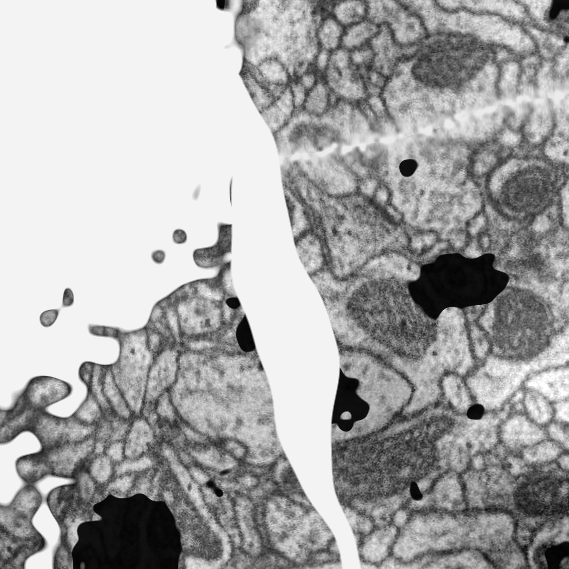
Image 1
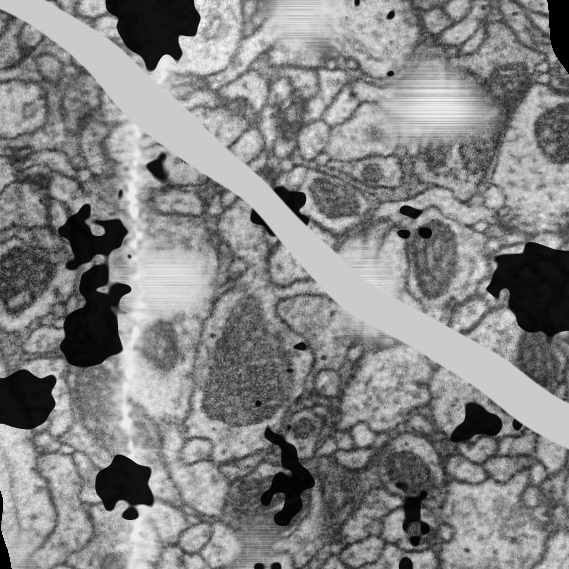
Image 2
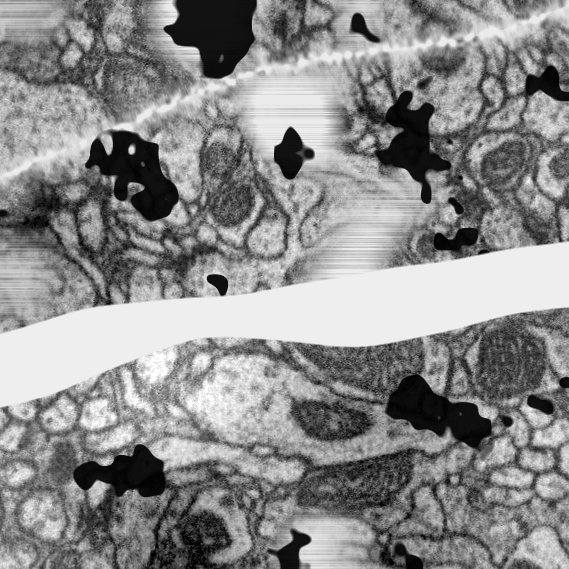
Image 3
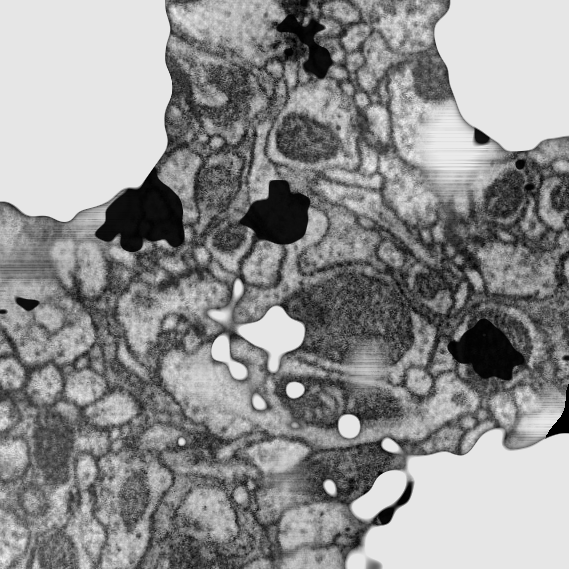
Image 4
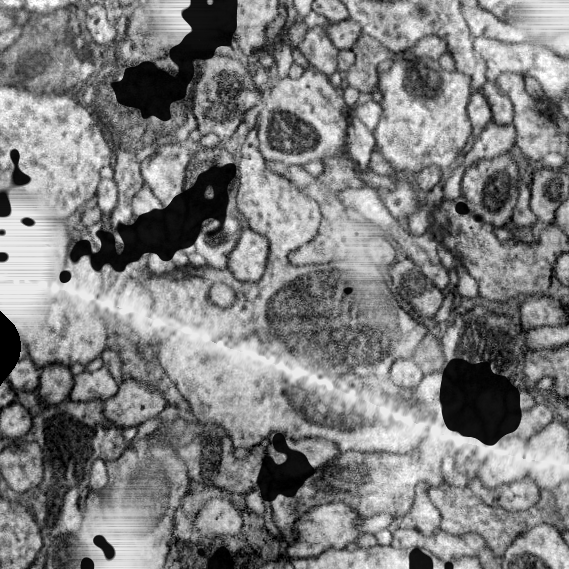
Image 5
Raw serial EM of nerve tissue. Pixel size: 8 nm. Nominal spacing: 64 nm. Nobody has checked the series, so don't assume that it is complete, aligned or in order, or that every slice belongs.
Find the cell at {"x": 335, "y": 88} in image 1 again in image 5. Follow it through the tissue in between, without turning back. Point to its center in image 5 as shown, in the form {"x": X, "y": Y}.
{"x": 316, "y": 47}

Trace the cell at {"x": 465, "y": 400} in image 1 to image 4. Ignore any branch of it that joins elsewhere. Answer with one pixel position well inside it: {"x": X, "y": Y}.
{"x": 419, "y": 382}

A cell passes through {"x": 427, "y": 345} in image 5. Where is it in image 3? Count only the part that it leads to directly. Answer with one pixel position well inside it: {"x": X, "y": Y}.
{"x": 459, "y": 382}

